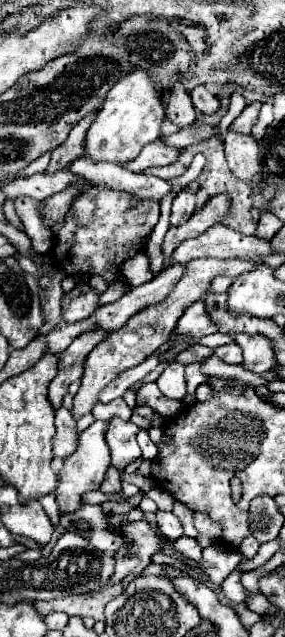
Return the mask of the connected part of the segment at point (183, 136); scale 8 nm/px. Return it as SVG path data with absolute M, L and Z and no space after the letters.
M204 124L204 126L198 126L198 128L182 128L178 130L176 134L172 136L166 136L164 140L168 140L172 146L178 146L178 148L186 148L190 144L200 144L202 140L208 140L212 136L216 136L216 128L210 126L210 124Z

